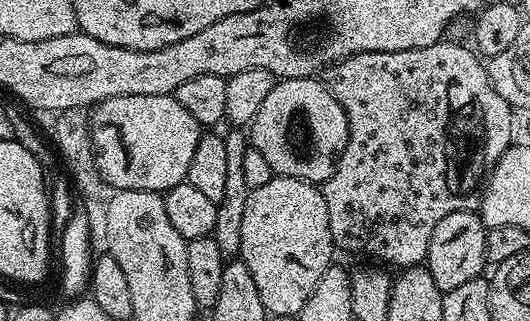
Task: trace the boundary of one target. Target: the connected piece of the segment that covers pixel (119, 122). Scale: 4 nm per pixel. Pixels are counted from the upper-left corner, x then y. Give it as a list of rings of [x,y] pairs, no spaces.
[[[118,95],[114,99],[99,101],[90,113],[90,144],[95,150],[96,171],[101,182],[113,185],[113,190],[137,189],[151,193],[165,194],[175,185],[187,182],[190,159],[202,136],[202,126],[175,95]]]

